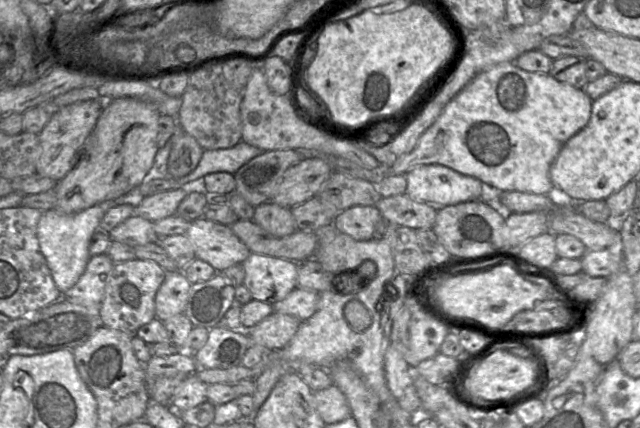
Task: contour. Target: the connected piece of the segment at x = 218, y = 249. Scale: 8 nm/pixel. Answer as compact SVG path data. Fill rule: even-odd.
M204 217L191 222L186 236L193 245L196 258L210 264L217 273L243 263L251 254L230 226Z

